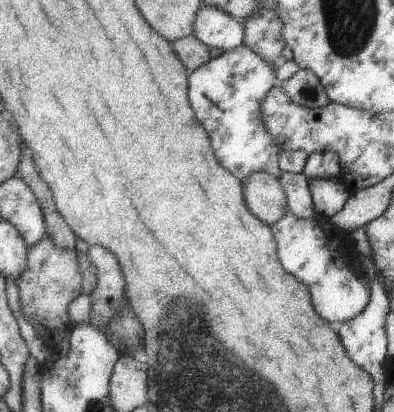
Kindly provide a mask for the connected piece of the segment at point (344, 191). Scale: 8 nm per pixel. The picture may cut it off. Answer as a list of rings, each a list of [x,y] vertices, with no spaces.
[[[341,177],[311,182],[311,192],[319,216],[332,219],[349,206],[352,191]]]

